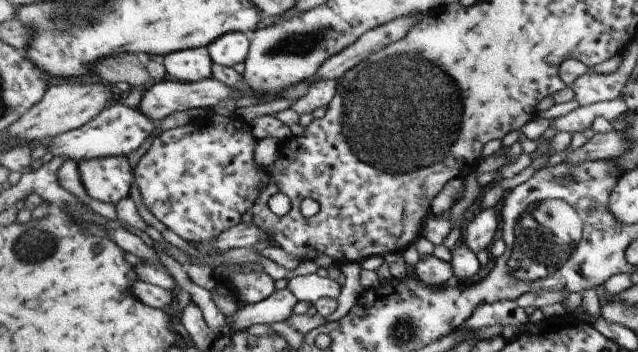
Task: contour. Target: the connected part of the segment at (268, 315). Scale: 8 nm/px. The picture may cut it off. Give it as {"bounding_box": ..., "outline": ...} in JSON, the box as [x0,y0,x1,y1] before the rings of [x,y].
{"bounding_box":[230,288,300,332],"outline":[[[285,288],[277,290],[269,299],[256,304],[246,303],[230,318],[232,332],[247,331],[255,324],[286,321],[300,302],[295,294]]]}

